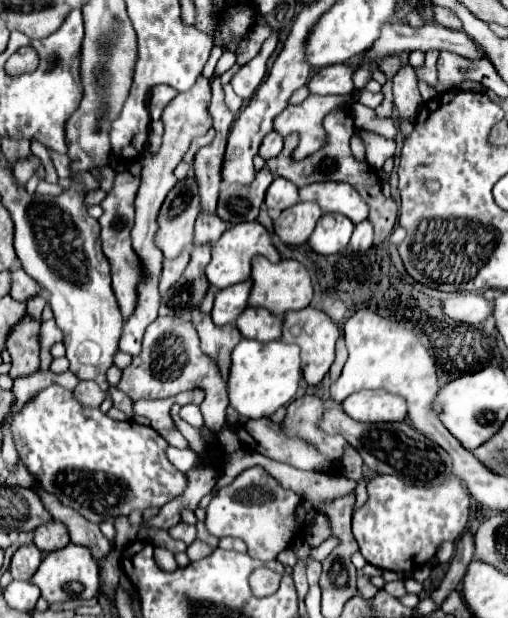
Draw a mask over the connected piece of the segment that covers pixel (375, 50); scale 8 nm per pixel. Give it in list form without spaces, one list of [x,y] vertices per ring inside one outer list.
[[[387,24],[379,36],[379,42],[375,42],[369,50],[369,58],[379,60],[403,50],[449,50],[465,58],[483,56],[475,48],[475,42],[461,30],[449,30],[439,24],[425,24],[421,28],[413,28],[409,24]]]

